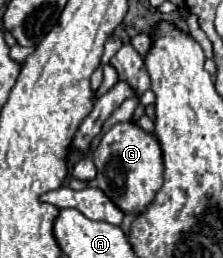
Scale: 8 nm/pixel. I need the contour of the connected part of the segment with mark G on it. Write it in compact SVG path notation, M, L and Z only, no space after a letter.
M119 122L115 124L101 140L99 148L93 152L93 162L97 166L97 176L89 184L101 188L123 212L141 214L149 202L153 202L153 194L161 188L163 182L163 158L157 136L145 132L135 122Z

